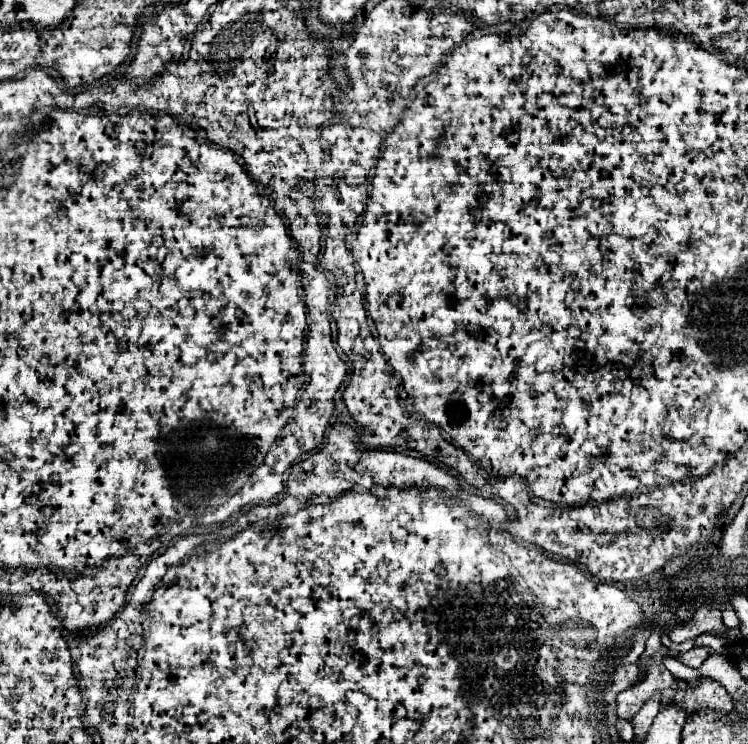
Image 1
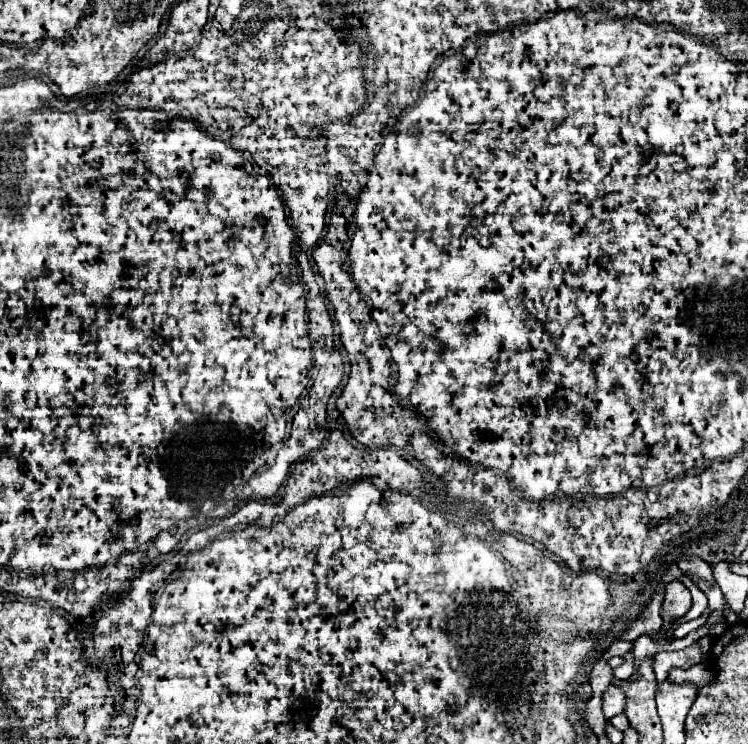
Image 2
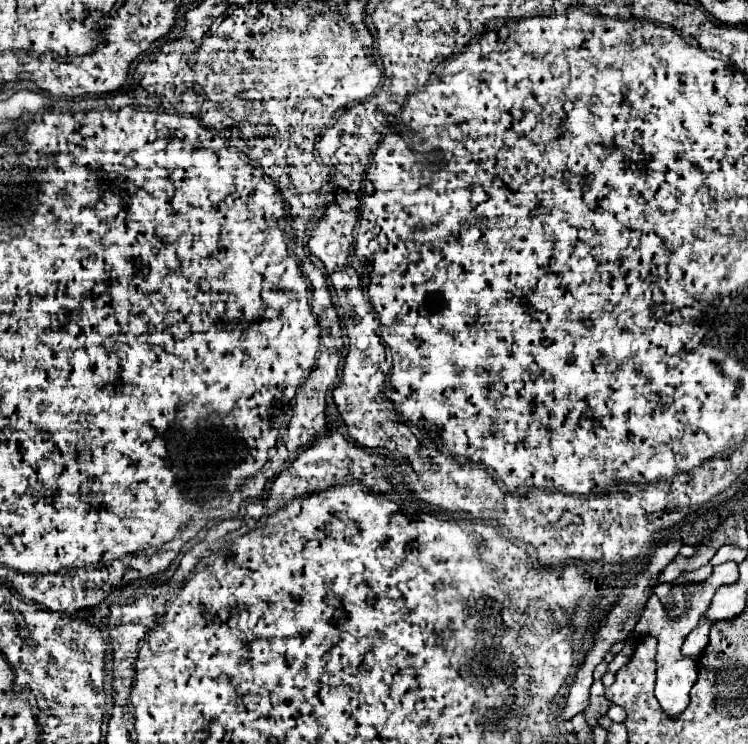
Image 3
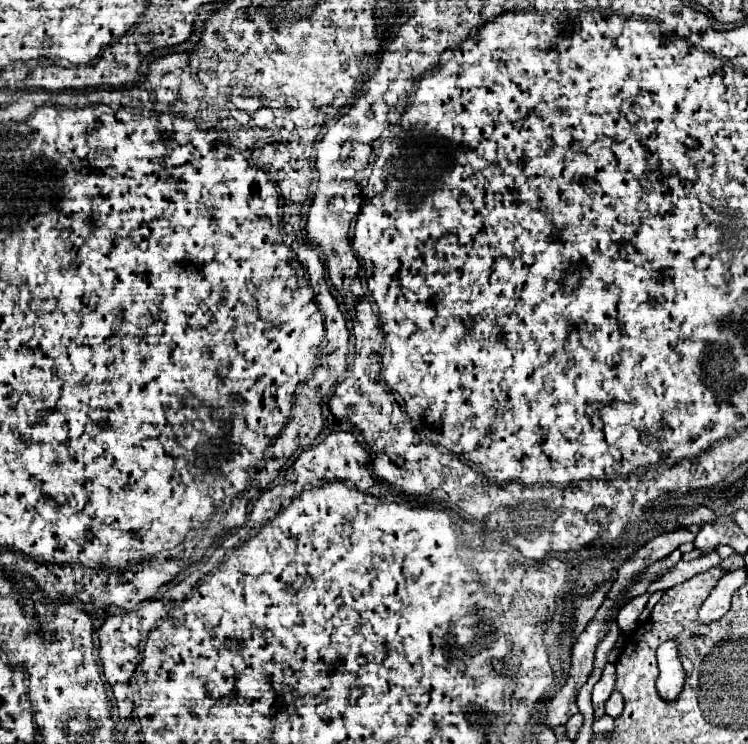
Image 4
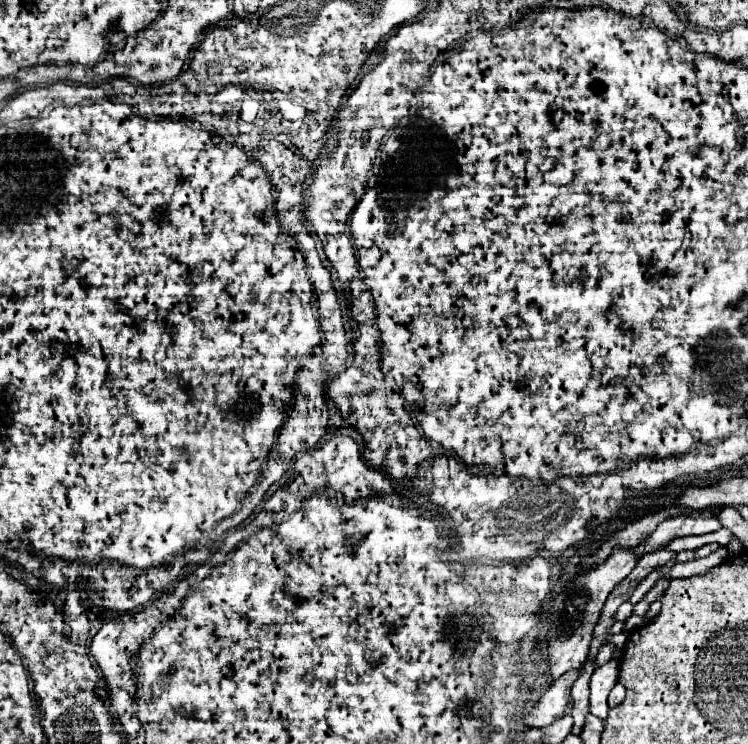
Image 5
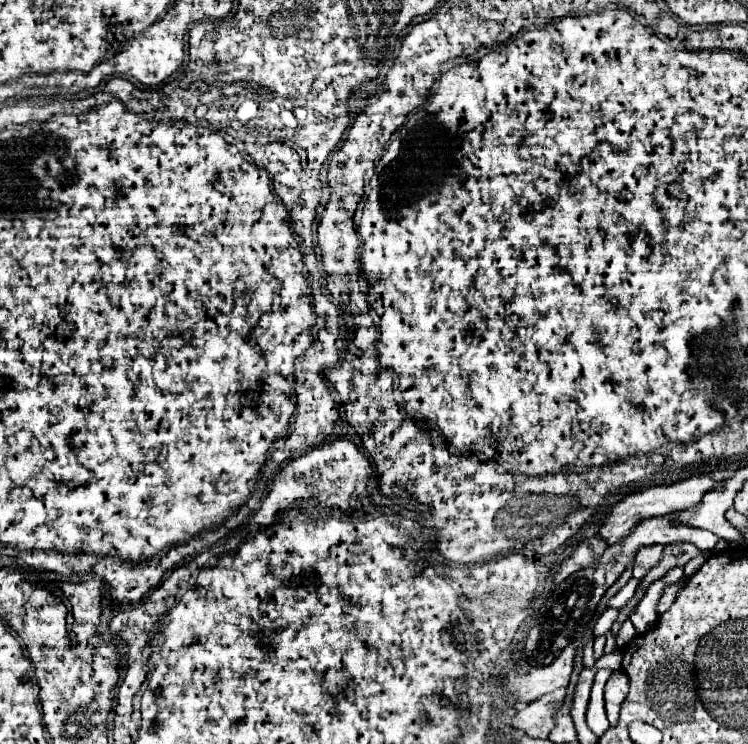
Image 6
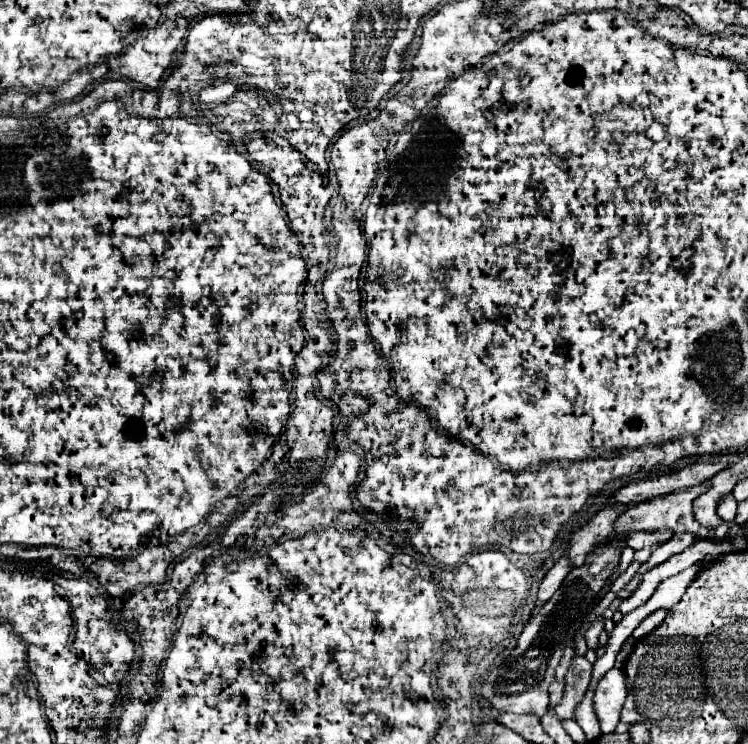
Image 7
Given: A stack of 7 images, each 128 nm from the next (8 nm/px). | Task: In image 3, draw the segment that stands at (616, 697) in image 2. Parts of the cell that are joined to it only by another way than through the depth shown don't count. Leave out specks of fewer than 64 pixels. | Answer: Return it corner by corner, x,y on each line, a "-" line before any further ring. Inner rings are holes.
594,680
592,684
592,702
588,704
588,708
584,710
584,716
586,716
586,722
590,726
598,726
598,716
600,714
606,714
606,710
610,708
610,702
606,700
604,696
604,686
602,686
602,680

